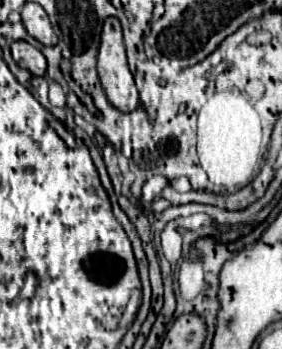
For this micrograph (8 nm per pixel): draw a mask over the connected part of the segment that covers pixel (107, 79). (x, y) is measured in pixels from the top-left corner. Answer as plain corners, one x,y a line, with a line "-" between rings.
107,18
103,24
97,70
109,102
121,112
133,112
139,106
139,94
127,66
121,24
117,18

